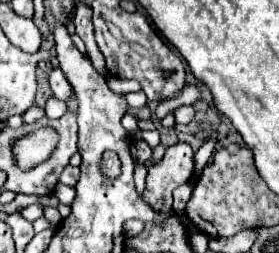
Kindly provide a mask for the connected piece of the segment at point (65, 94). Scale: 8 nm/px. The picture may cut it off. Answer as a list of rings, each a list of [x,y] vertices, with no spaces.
[[[54,69],[50,73],[50,87],[52,87],[52,93],[54,97],[62,99],[62,101],[68,101],[72,97],[72,85],[68,83],[68,79],[64,77],[64,73],[60,69]]]

